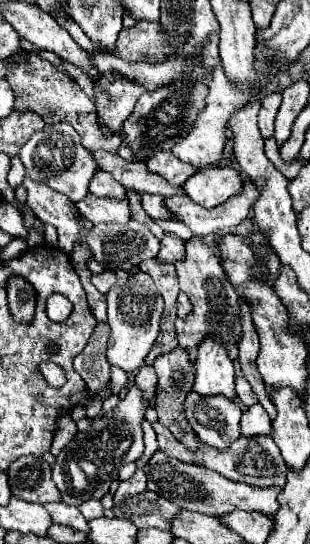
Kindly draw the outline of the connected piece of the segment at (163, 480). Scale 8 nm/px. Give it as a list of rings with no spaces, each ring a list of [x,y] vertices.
[[[156,451],[152,455],[152,459],[144,465],[144,473],[148,477],[150,491],[170,499],[172,503],[176,503],[178,507],[188,509],[188,511],[198,511],[198,513],[206,513],[212,517],[220,517],[224,513],[236,511],[236,509],[260,511],[266,515],[274,515],[278,509],[276,497],[278,497],[280,489],[256,489],[252,485],[228,481],[226,477],[222,477],[216,471],[210,471],[200,465],[186,465],[162,451]]]

